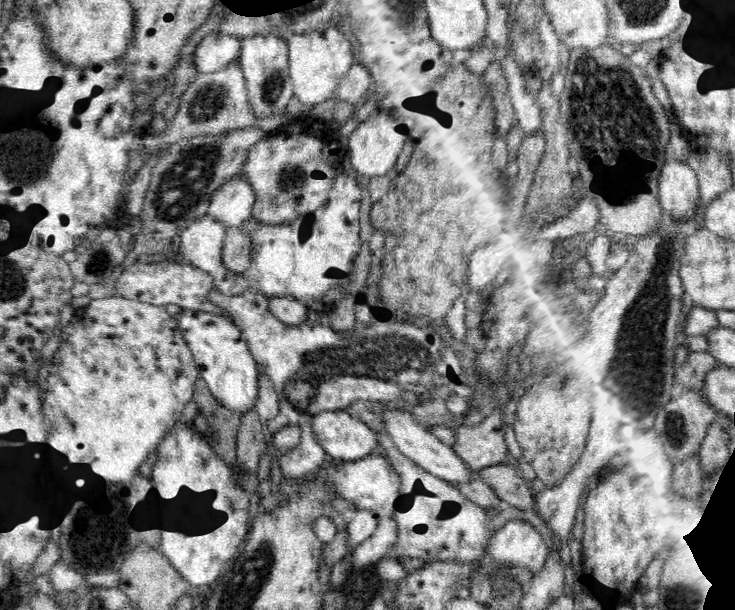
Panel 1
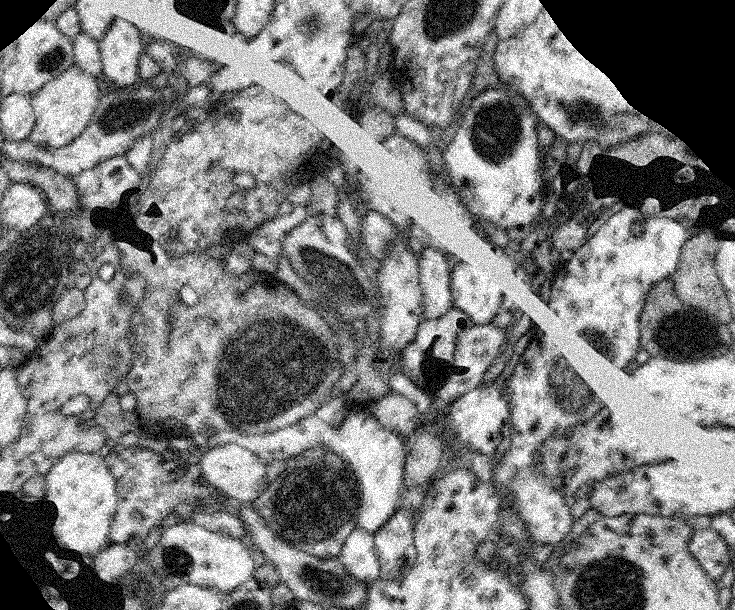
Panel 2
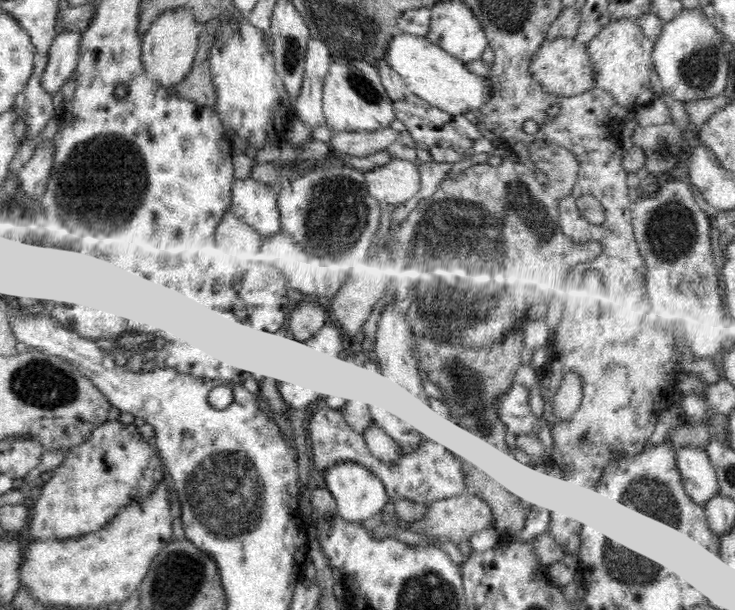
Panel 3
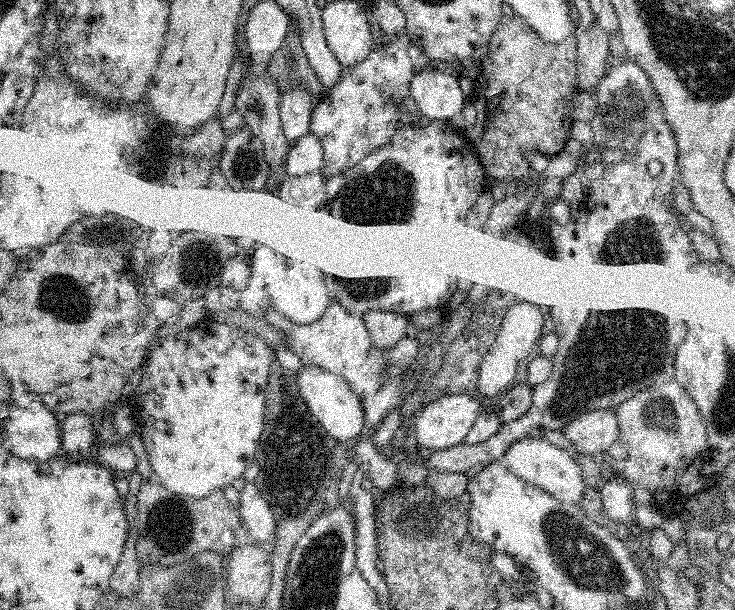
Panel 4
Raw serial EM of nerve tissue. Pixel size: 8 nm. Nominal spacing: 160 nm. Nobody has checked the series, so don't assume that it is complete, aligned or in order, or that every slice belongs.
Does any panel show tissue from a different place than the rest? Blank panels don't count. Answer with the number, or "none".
none

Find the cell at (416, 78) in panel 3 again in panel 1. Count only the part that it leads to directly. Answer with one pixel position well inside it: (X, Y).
(455, 14)

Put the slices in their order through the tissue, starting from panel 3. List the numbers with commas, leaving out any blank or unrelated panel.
3, 2, 1, 4

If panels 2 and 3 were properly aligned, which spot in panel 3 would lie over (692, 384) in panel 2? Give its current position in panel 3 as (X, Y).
(132, 547)

